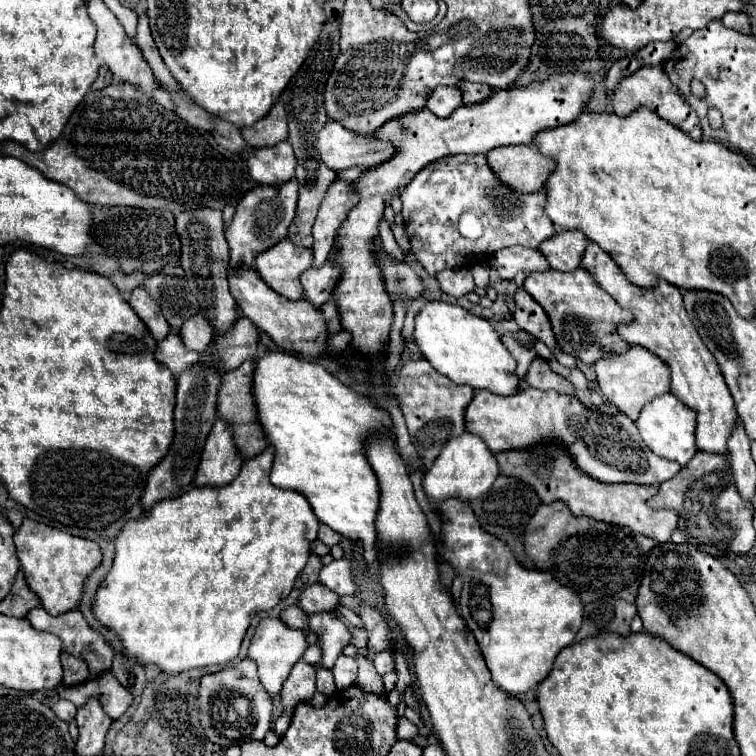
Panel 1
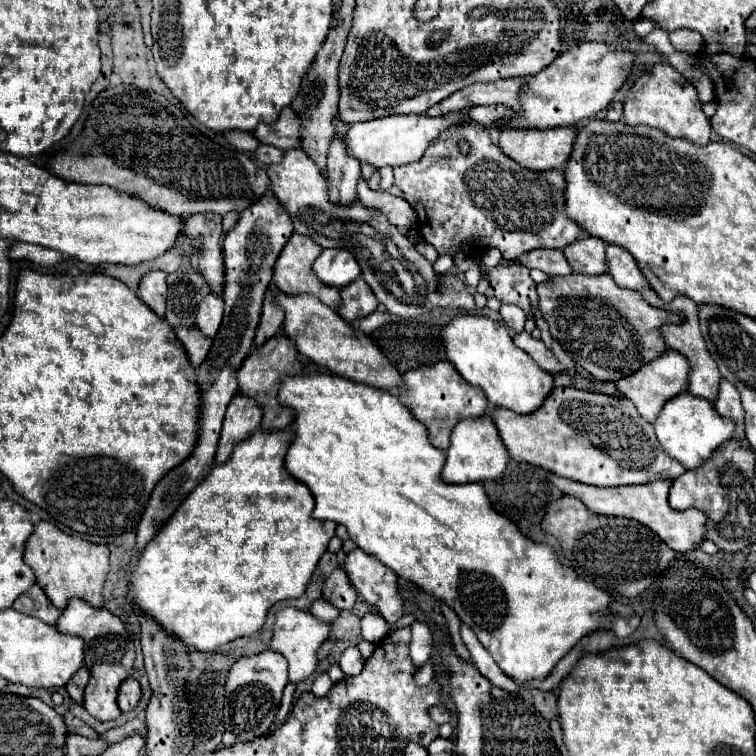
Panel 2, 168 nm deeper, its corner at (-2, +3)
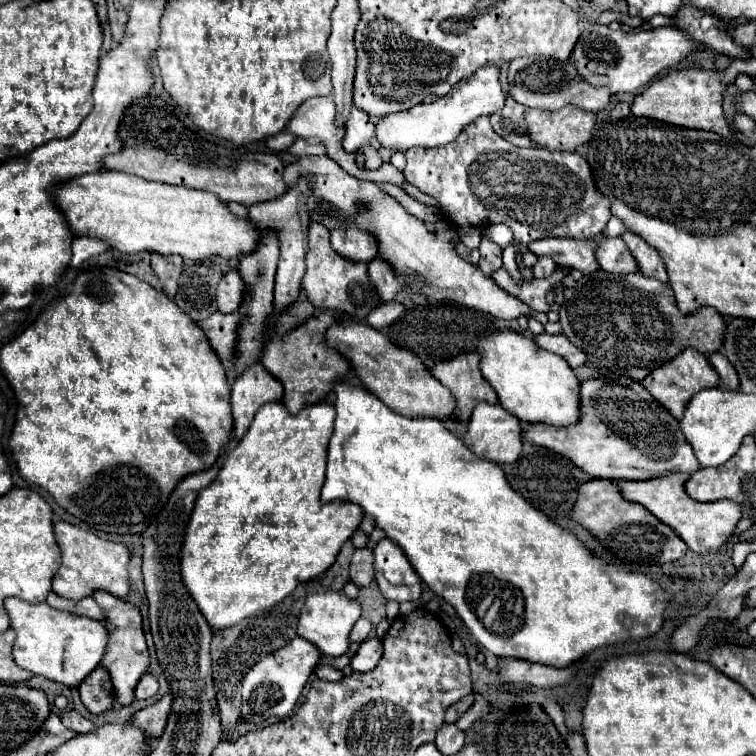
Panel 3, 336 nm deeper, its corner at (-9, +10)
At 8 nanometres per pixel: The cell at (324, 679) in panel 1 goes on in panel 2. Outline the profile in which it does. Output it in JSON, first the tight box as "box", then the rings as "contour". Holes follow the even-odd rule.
{"box":[311,674,333,696],"contour":[[[321,674],[315,682],[313,682],[313,688],[311,688],[311,692],[315,694],[315,696],[325,696],[327,692],[329,692],[329,688],[333,686],[333,682],[329,680],[329,676],[327,674]]]}

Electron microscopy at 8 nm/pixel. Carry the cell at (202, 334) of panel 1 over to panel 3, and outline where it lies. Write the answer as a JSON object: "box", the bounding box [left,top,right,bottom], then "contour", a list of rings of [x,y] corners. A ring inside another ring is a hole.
{"box":[216,269,246,313],"contour":[[[230,269],[222,281],[218,283],[216,289],[216,303],[218,303],[218,311],[220,313],[232,313],[236,311],[242,301],[244,301],[244,293],[246,293],[246,285],[238,273],[238,269]]]}

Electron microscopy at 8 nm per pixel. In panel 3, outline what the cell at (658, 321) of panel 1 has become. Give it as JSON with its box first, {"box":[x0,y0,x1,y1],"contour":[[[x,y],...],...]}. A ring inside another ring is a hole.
{"box":[622,231,666,283],"contour":[[[626,231],[622,235],[622,239],[628,245],[628,249],[632,251],[632,255],[636,257],[636,261],[640,265],[640,273],[648,275],[648,277],[656,277],[666,283],[666,265],[664,265],[660,253],[632,231]]]}

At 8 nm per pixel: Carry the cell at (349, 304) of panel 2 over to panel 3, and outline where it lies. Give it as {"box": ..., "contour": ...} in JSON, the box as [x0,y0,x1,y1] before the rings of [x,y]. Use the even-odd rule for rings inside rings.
{"box":[368,257,404,301],"contour":[[[376,257],[374,261],[368,263],[368,275],[372,283],[378,289],[378,295],[382,301],[394,301],[394,297],[404,289],[402,281],[396,277],[392,265],[384,261],[382,257]]]}

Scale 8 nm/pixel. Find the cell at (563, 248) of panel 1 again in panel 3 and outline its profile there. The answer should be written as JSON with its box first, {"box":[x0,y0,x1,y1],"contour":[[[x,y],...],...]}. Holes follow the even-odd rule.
{"box":[598,237,640,273],"contour":[[[598,237],[598,263],[610,273],[640,273],[640,267],[620,237]]]}

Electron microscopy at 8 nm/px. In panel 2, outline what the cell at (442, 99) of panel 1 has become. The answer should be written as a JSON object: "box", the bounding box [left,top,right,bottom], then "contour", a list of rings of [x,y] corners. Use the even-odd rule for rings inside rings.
{"box":[427,78,523,116],"contour":[[[523,78],[517,80],[499,80],[497,84],[469,84],[441,104],[435,104],[427,110],[429,116],[447,116],[451,112],[461,112],[479,104],[505,104],[507,108],[517,108],[517,92],[523,84]]]}

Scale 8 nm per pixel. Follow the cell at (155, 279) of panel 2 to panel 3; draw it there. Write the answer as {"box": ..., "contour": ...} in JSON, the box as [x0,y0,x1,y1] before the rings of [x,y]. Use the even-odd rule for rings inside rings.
{"box":[152,253,182,297],"contour":[[[152,253],[152,269],[160,277],[164,291],[170,297],[174,297],[176,287],[178,287],[178,279],[180,279],[180,271],[182,271],[182,259],[176,255],[166,257],[166,255]]]}

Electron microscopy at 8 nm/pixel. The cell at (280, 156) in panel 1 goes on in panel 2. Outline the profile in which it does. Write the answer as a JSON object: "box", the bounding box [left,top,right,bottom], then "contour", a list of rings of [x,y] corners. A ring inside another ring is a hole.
{"box":[267,148,475,318],"contour":[[[289,148],[279,164],[271,164],[267,168],[267,176],[271,178],[273,194],[289,210],[295,232],[313,238],[323,248],[341,248],[355,254],[363,280],[391,314],[415,318],[435,306],[475,308],[475,300],[461,278],[441,278],[441,288],[437,290],[437,274],[433,272],[433,266],[393,224],[387,222],[381,212],[367,210],[361,202],[353,204],[353,208],[337,208],[335,204],[329,204],[325,174],[305,156],[301,148]]]}

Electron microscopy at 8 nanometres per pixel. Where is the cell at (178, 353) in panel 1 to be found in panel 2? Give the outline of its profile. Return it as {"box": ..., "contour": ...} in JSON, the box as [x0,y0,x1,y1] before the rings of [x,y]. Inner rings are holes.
{"box":[175,328,211,368],"contour":[[[177,328],[175,336],[183,344],[191,366],[197,368],[197,364],[201,364],[201,360],[205,360],[205,356],[207,356],[207,352],[211,348],[211,340],[205,340],[205,336],[201,336],[201,332],[197,332],[197,328]]]}

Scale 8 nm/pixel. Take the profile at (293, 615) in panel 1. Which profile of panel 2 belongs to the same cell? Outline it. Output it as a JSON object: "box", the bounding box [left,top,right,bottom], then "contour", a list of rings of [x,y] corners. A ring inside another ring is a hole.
{"box":[309,600,339,622],"contour":[[[315,600],[315,602],[311,604],[309,612],[311,612],[317,620],[321,620],[321,622],[333,622],[333,620],[337,618],[337,614],[339,614],[339,610],[333,608],[333,606],[331,606],[329,602],[325,602],[325,600]]]}

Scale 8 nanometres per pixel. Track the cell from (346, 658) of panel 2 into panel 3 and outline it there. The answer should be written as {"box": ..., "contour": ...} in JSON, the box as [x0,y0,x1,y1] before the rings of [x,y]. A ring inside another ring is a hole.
{"box":[350,637,382,673],"contour":[[[374,637],[374,639],[362,641],[362,645],[358,647],[350,665],[354,671],[366,673],[366,671],[372,671],[380,659],[382,659],[382,641]]]}

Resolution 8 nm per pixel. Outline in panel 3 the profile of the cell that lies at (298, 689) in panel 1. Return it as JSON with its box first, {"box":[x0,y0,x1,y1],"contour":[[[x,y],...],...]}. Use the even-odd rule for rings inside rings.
{"box":[352,617,372,643],"contour":[[[360,617],[352,629],[352,643],[362,643],[372,631],[372,623],[366,617]]]}

